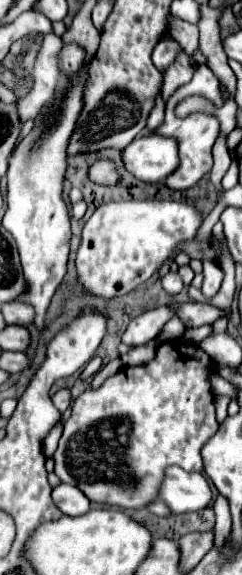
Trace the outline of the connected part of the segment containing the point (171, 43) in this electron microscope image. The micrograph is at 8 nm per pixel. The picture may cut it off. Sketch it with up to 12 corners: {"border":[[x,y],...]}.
{"border":[[170,37],[156,43],[152,63],[160,73],[182,51]]}

